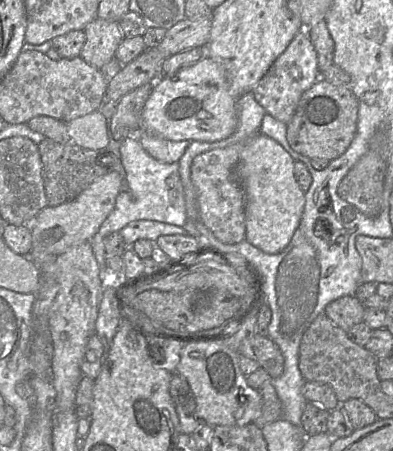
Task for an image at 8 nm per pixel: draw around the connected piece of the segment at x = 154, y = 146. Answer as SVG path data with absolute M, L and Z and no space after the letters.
M140 130L136 138L150 156L169 164L178 163L190 144L188 140L170 141L144 130Z

